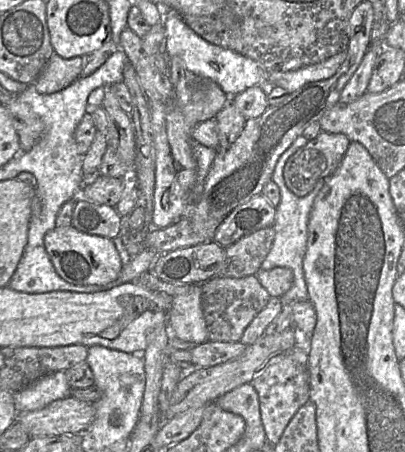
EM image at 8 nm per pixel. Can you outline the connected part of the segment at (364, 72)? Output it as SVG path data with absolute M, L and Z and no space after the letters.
M384 42L370 45L357 70L342 90L339 102L343 104L353 102L367 92L376 58L382 47Z

